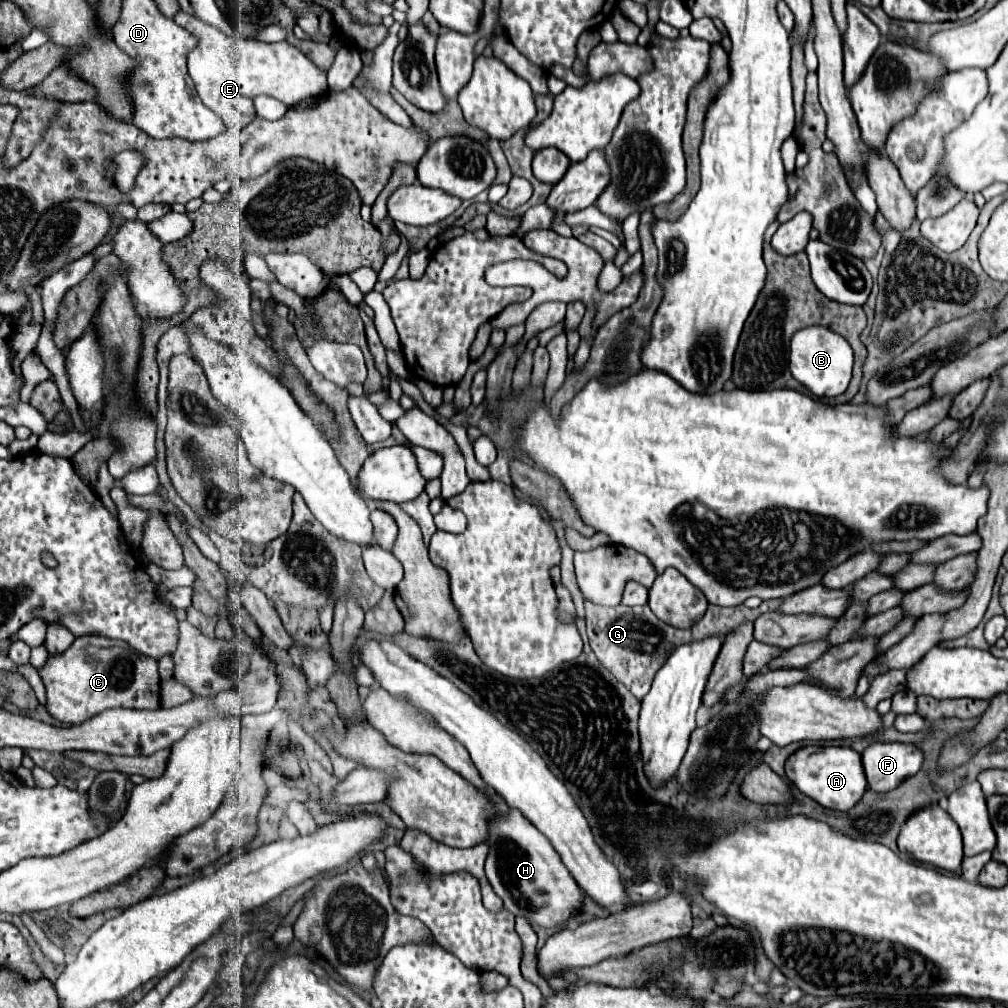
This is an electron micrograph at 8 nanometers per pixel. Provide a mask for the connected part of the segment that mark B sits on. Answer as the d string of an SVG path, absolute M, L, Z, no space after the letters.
M807 326L793 334L790 341L789 370L815 396L843 394L851 380L851 366L853 366L853 350L841 334L825 326Z

